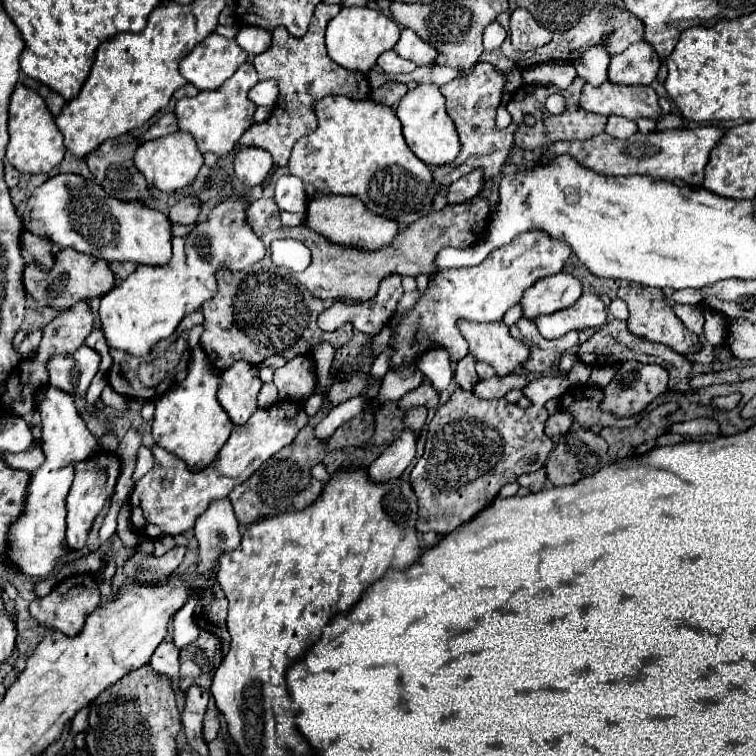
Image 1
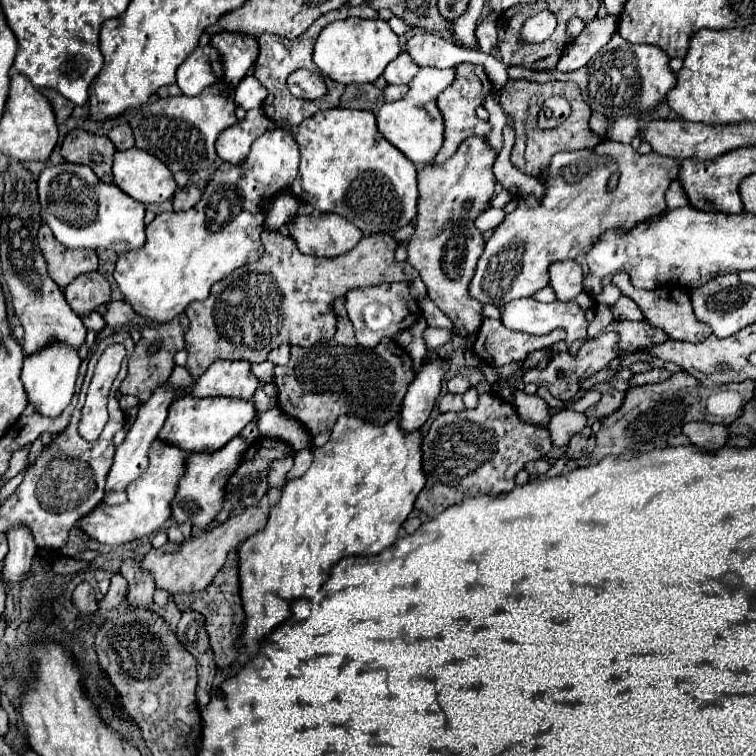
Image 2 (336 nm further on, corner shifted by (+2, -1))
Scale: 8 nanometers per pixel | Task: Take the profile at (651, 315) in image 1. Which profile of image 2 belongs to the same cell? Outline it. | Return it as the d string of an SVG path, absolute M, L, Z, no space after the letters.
M618 272L614 274L612 278L612 284L620 288L620 292L628 298L632 298L638 308L642 310L644 318L648 320L648 324L652 324L654 328L660 328L664 330L672 340L684 340L684 342L702 342L706 336L712 334L710 326L700 322L694 312L692 312L692 304L690 304L690 296L684 288L678 288L678 286L668 286L668 288L656 288L656 290L636 290L628 278L628 274L624 272Z

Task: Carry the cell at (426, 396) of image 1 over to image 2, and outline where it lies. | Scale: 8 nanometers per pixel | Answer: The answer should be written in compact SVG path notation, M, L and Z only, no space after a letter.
M444 394L442 400L440 400L440 412L458 412L464 408L464 402L462 402L462 396L460 394Z

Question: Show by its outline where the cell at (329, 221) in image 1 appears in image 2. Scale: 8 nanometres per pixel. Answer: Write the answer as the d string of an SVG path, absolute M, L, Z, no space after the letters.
M320 214L318 218L296 216L288 228L302 254L324 258L350 252L362 238L362 232L346 218L340 218L340 214Z

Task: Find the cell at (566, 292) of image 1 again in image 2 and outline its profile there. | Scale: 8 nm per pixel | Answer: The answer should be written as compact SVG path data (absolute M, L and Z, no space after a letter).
M574 260L554 262L548 268L548 276L550 276L550 288L556 292L556 298L560 302L570 302L582 292L584 274L578 262Z

